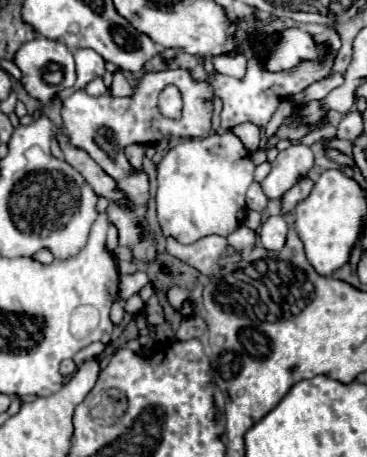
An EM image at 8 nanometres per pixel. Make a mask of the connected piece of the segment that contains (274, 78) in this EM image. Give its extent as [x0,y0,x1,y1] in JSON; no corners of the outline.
[212,27,342,129]

